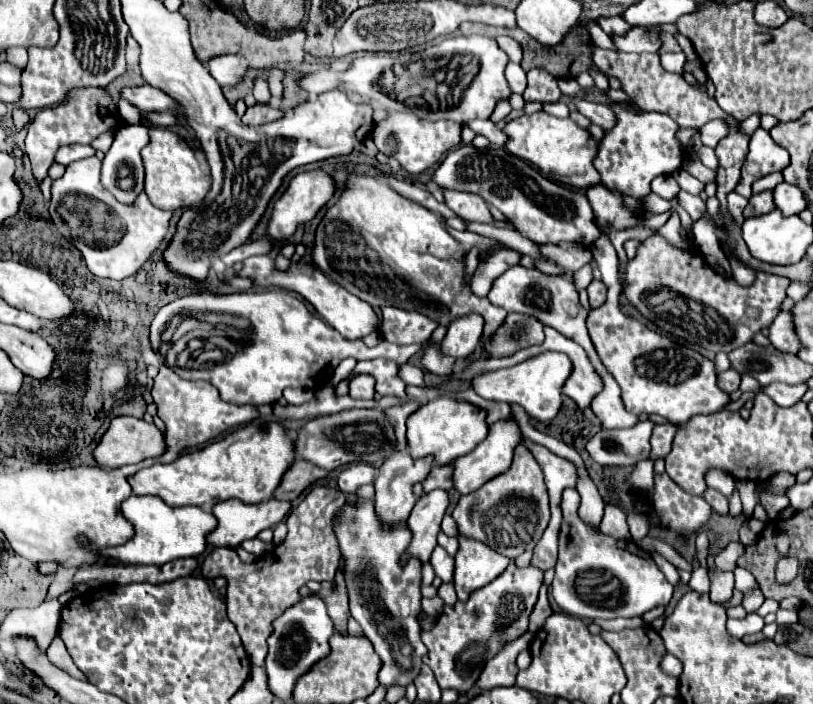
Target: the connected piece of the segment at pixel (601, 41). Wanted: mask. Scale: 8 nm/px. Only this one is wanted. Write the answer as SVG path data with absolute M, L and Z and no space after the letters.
M591 24L589 26L589 32L591 32L591 38L593 38L593 42L595 42L595 46L599 46L599 48L603 48L603 50L613 50L613 52L619 52L619 50L615 50L615 46L613 46L613 40L597 26L597 24Z

